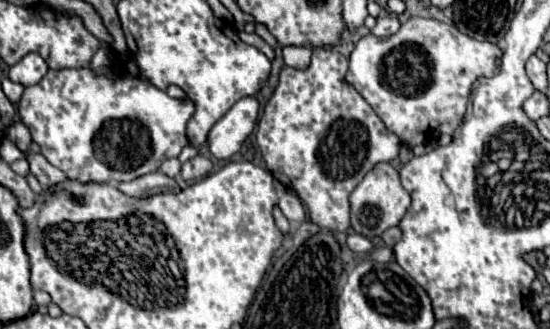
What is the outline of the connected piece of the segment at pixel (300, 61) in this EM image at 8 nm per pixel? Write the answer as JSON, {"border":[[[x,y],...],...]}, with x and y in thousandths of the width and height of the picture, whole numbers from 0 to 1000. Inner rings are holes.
{"border":[[[513,143],[516,191],[535,210],[553,210],[556,198],[564,198],[564,167],[567,167],[564,143]]]}

